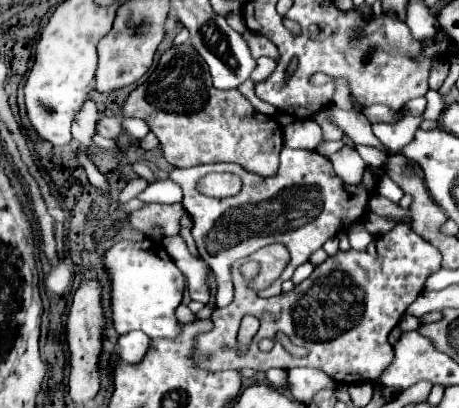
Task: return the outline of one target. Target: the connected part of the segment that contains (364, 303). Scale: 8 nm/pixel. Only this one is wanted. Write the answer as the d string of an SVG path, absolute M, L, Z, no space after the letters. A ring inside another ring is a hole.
M400 223L400 225L394 225L394 229L390 229L386 235L380 235L378 239L374 239L374 243L370 243L368 249L364 249L364 251L350 249L346 253L340 251L334 257L328 257L322 265L318 265L314 269L314 273L306 281L296 285L292 291L280 293L278 297L270 297L270 299L258 297L256 291L270 287L272 281L276 281L282 275L288 261L290 261L290 253L286 249L286 245L274 243L274 245L262 247L247 259L237 260L232 265L234 301L224 309L216 309L214 315L212 315L214 329L210 333L204 333L204 335L198 337L198 343L196 343L196 349L194 349L196 365L200 365L202 369L244 369L244 367L252 367L256 371L268 371L272 367L280 367L280 369L288 371L288 357L292 357L292 355L288 355L288 351L276 339L276 333L282 331L294 343L304 345L310 351L308 357L304 357L304 359L292 357L292 369L294 367L312 367L312 369L322 369L328 377L332 377L338 383L370 381L370 383L378 385L376 377L380 377L380 373L392 361L392 345L388 343L388 333L398 325L398 321L404 315L404 311L408 309L408 305L416 301L416 297L424 289L426 277L440 269L442 257L440 257L440 251L434 245L426 243L420 235L416 235L410 225ZM245 260L254 260L260 263L260 273L252 283L245 281L240 275L240 265ZM244 315L256 315L262 321L260 321L260 329L258 329L254 341L250 343L248 351L244 355L240 355L236 337L238 337L240 319ZM262 339L272 339L274 341L274 349L270 353L260 353L258 343Z

